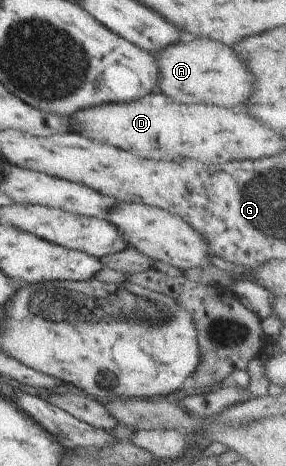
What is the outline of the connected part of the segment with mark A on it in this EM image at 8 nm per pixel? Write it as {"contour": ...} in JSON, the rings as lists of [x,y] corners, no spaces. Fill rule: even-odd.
{"contour":[[[209,39],[177,41],[152,54],[159,66],[155,90],[183,105],[214,105],[239,110],[241,103],[253,91],[253,75],[231,47],[213,43]]]}

